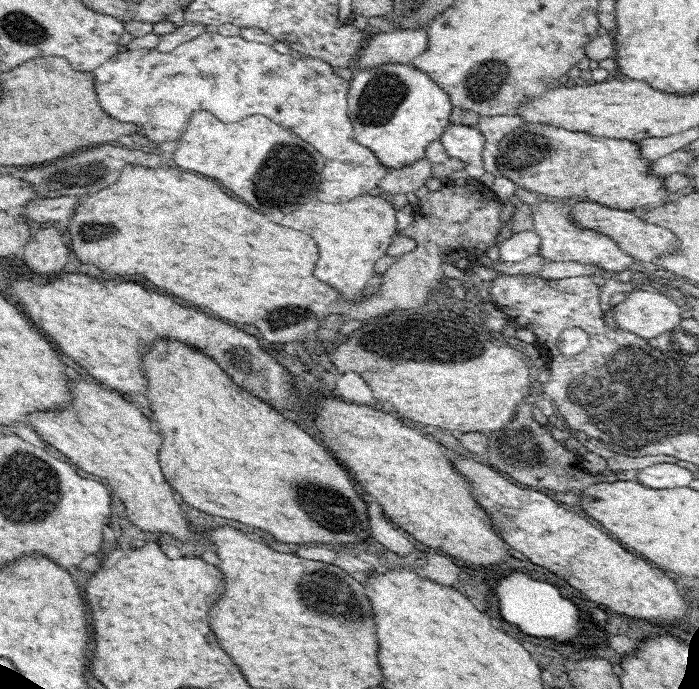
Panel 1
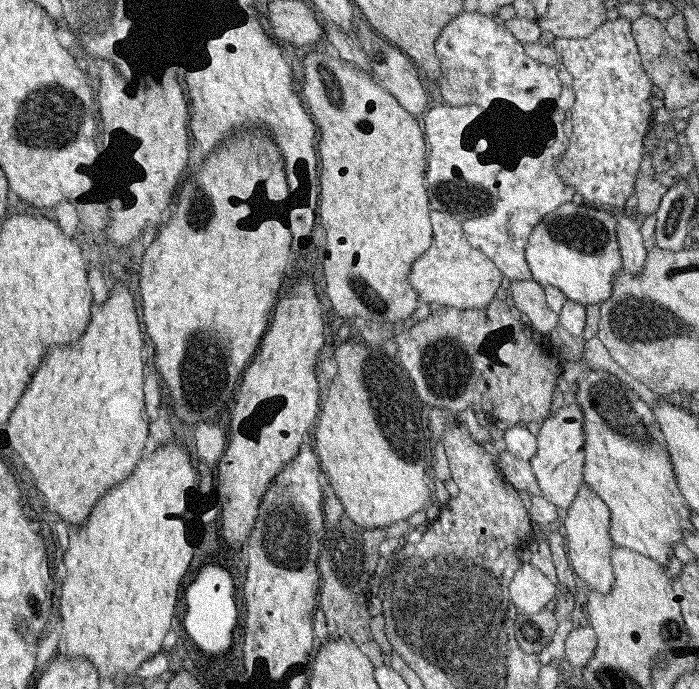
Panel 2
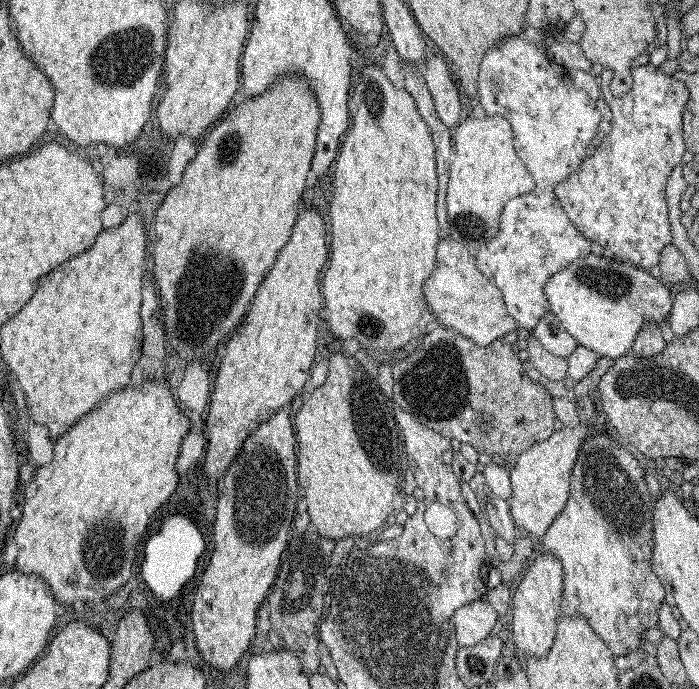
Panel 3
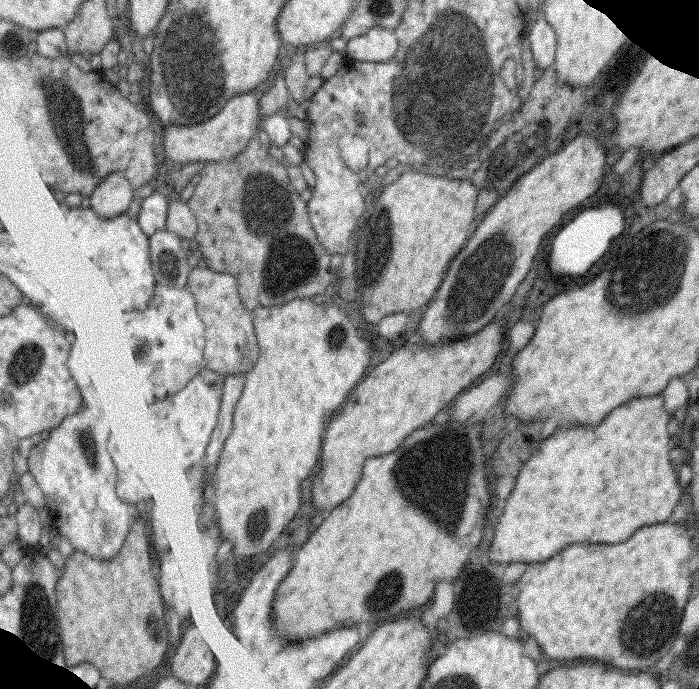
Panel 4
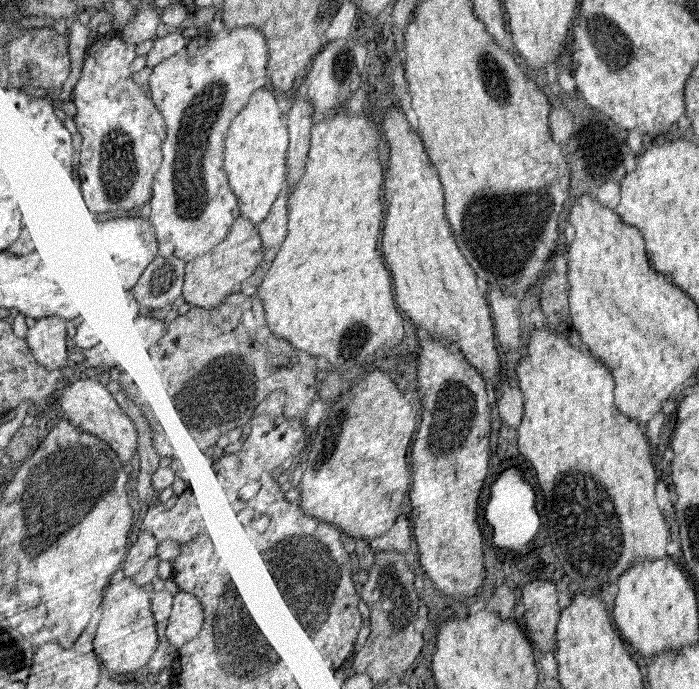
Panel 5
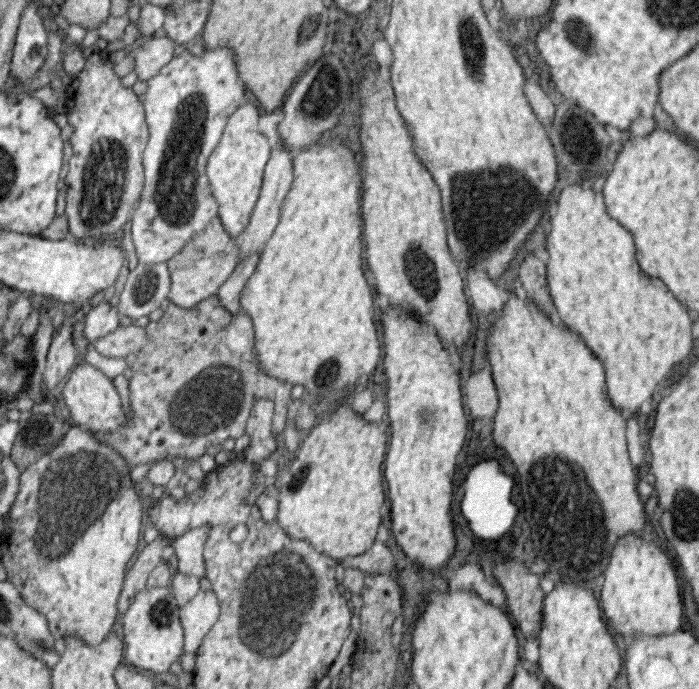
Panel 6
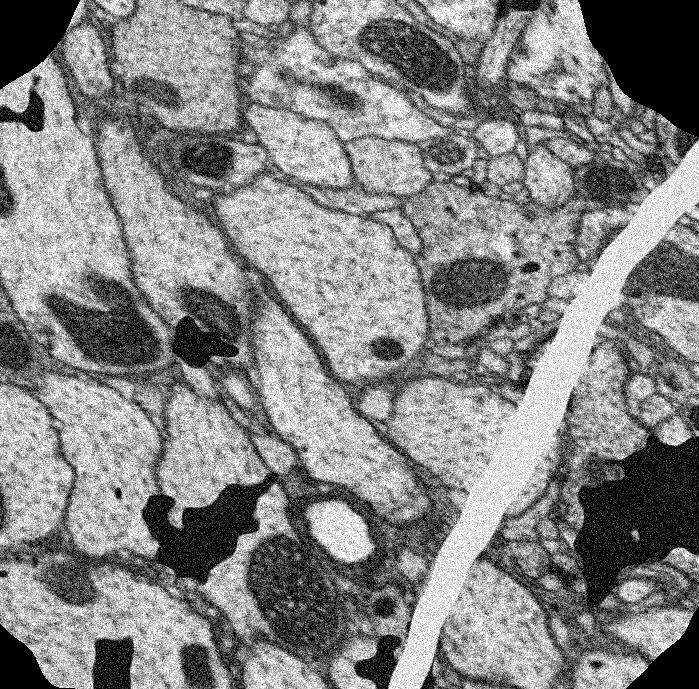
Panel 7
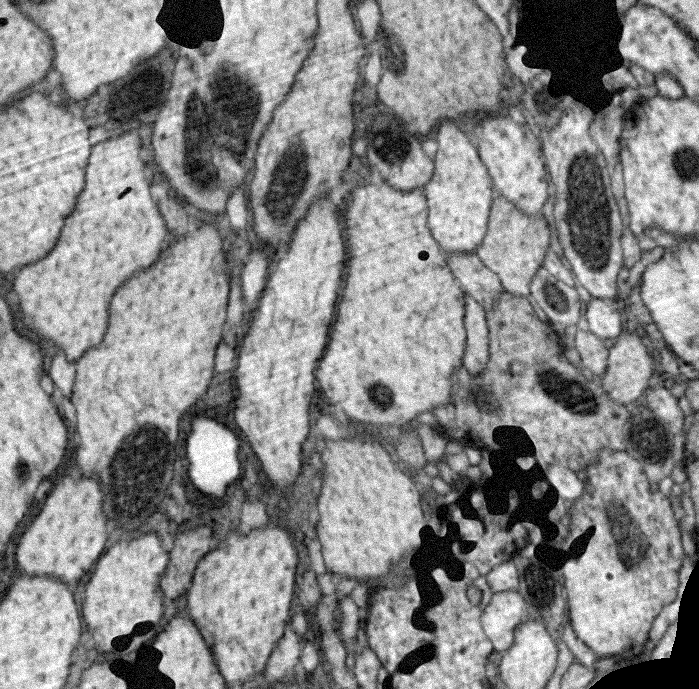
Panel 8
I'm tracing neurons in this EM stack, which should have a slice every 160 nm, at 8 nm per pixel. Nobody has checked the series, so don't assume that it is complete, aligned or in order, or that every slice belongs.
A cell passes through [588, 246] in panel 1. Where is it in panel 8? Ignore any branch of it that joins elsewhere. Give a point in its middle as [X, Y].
[630, 366]

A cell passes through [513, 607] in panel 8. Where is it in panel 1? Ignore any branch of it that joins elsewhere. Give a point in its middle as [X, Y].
[646, 313]

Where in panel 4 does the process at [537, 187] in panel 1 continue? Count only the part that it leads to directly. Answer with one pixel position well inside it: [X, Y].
[216, 36]

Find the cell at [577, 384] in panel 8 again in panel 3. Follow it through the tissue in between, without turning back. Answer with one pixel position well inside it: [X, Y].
[480, 395]

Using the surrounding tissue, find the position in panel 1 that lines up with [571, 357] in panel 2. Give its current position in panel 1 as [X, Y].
[481, 161]

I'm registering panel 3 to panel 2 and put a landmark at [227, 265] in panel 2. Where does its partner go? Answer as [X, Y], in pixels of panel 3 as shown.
[233, 232]

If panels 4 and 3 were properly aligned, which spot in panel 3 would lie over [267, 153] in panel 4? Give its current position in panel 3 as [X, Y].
[504, 466]

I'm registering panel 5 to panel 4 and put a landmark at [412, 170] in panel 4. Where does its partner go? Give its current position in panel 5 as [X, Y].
[310, 513]

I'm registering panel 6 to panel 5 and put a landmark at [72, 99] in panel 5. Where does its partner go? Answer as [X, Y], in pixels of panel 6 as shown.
[59, 106]

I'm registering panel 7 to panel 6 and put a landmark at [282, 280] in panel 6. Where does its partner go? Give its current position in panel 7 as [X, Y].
[341, 245]

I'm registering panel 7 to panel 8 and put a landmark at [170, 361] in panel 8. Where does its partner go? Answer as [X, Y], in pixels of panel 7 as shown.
[227, 476]

